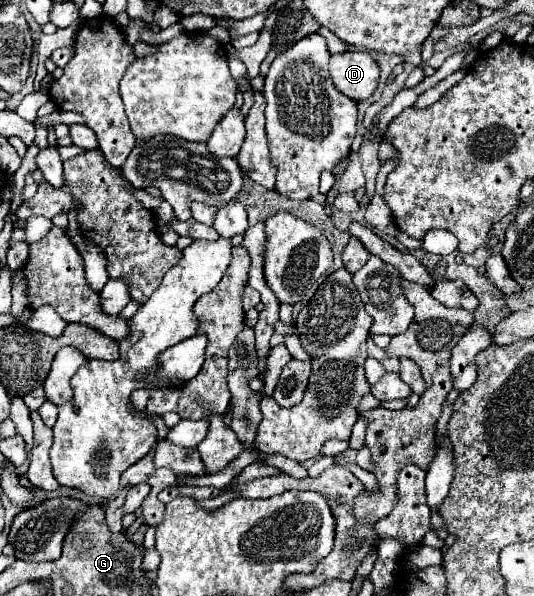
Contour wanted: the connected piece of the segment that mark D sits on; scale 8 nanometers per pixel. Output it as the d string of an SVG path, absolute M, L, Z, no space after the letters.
M345 51L331 55L329 77L343 95L359 101L369 99L375 91L379 67L367 51Z

